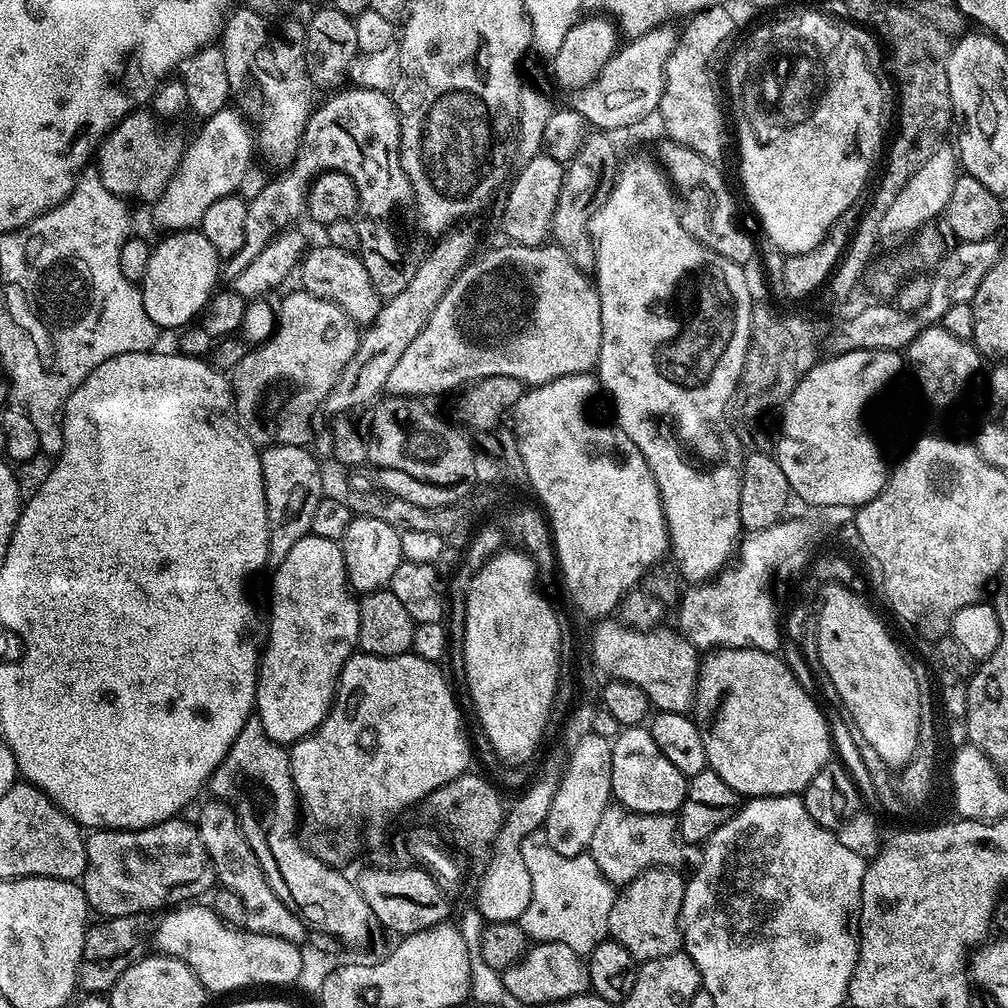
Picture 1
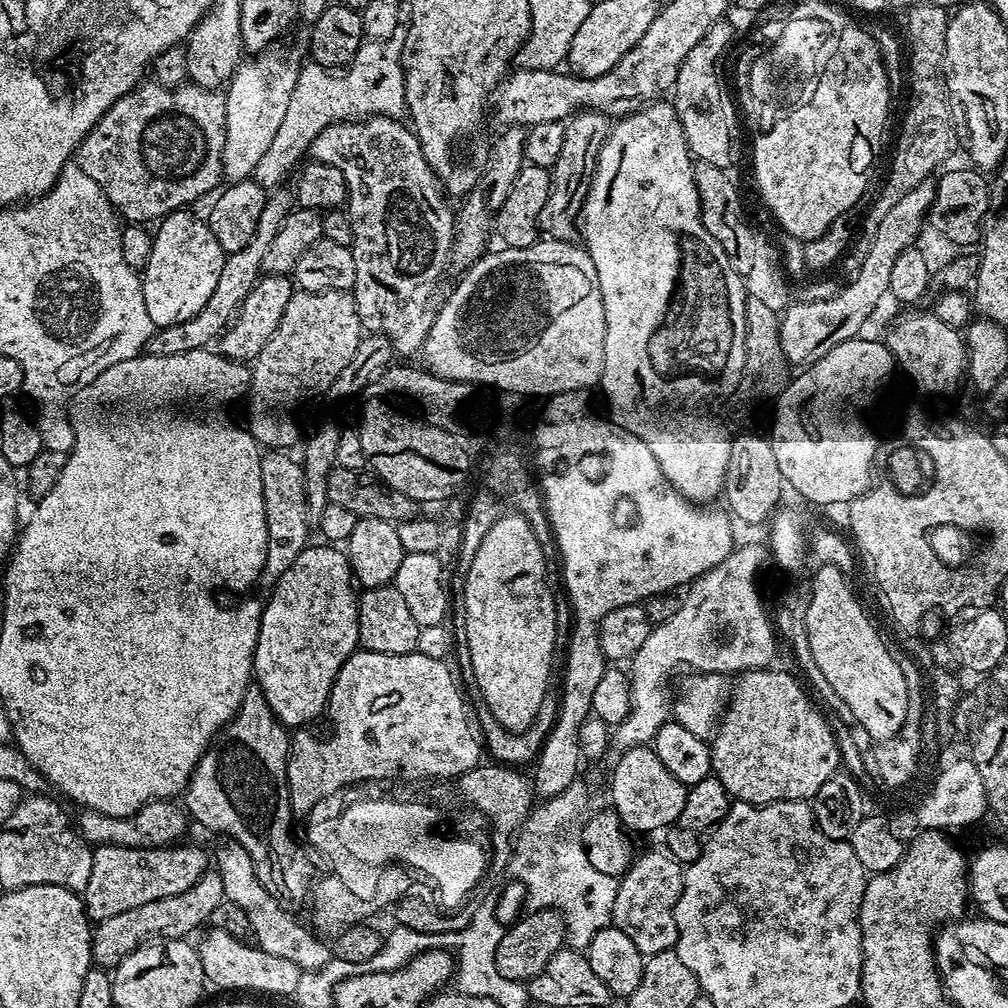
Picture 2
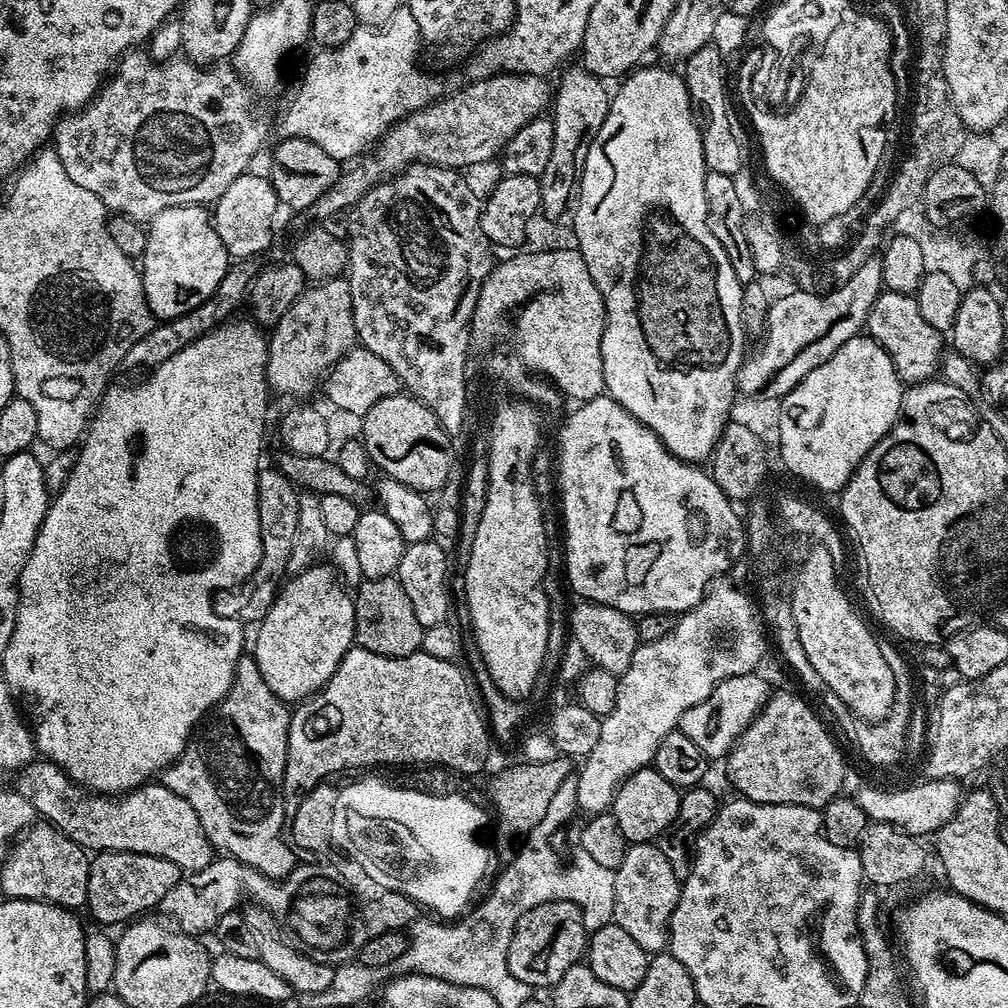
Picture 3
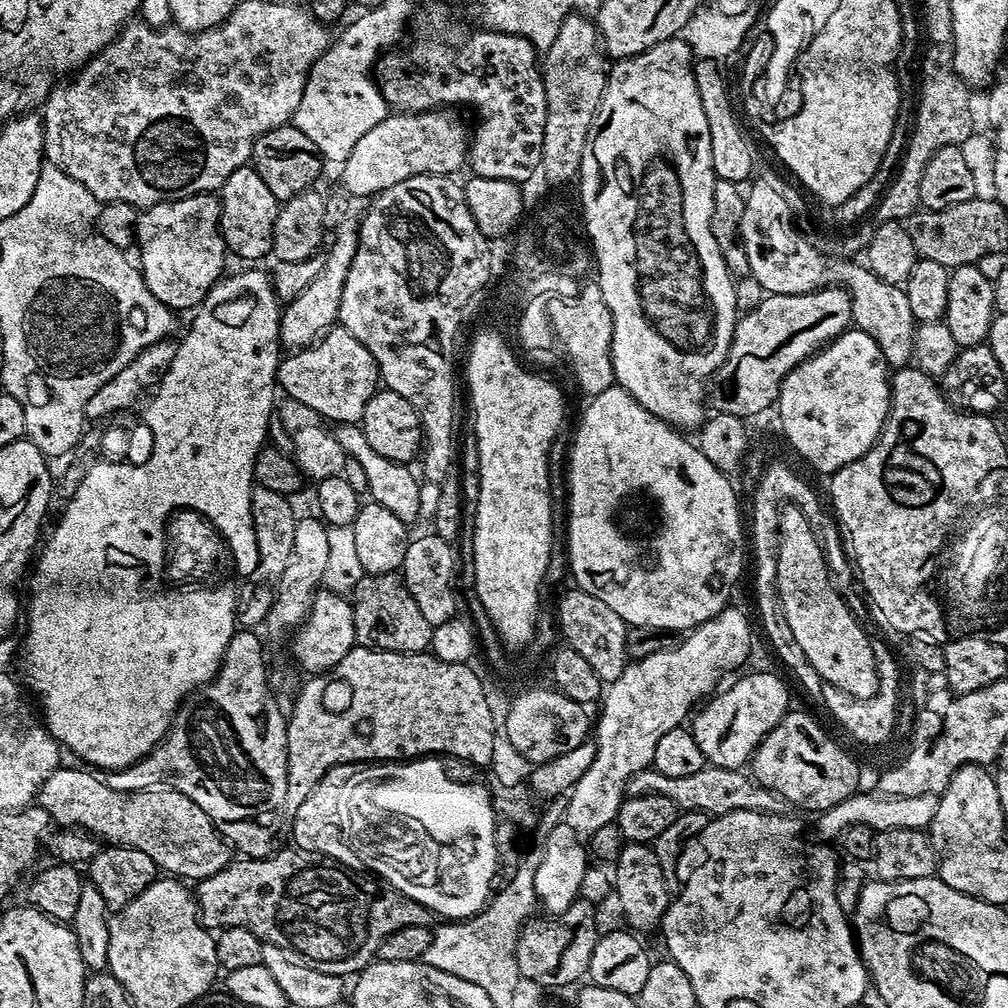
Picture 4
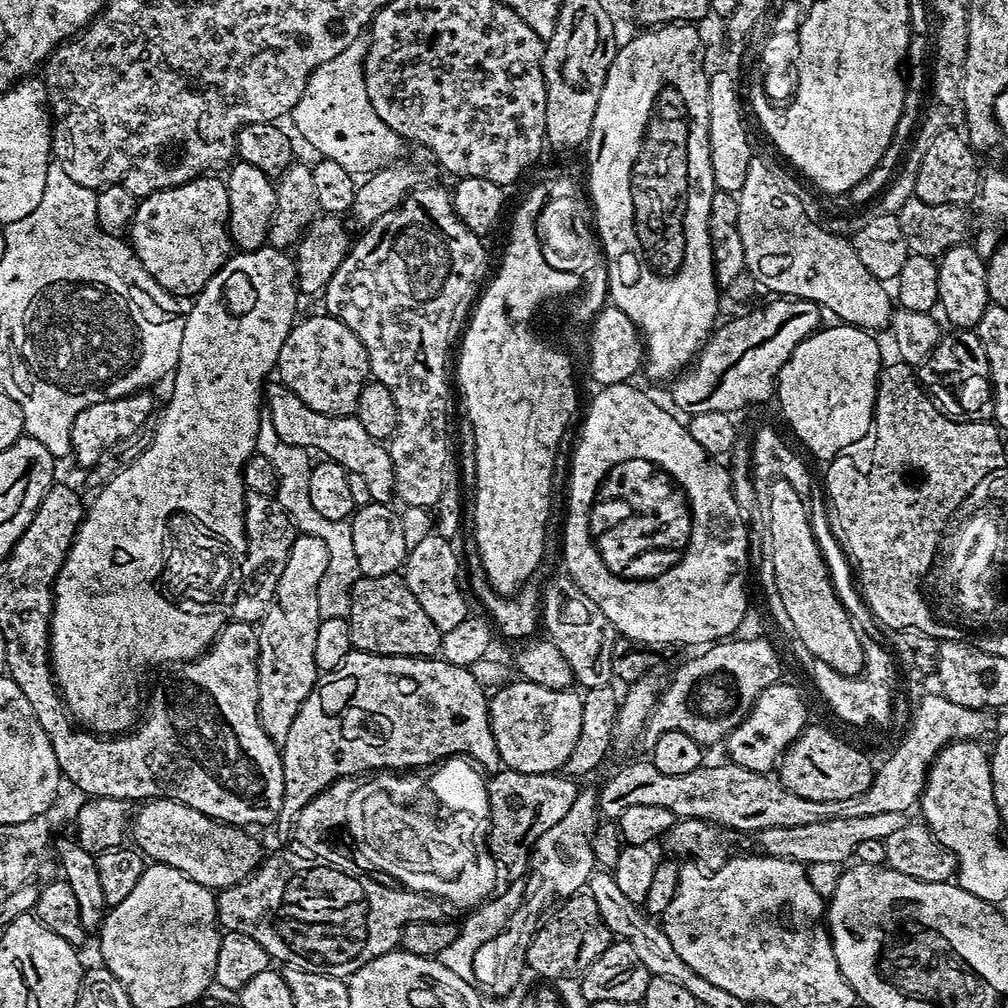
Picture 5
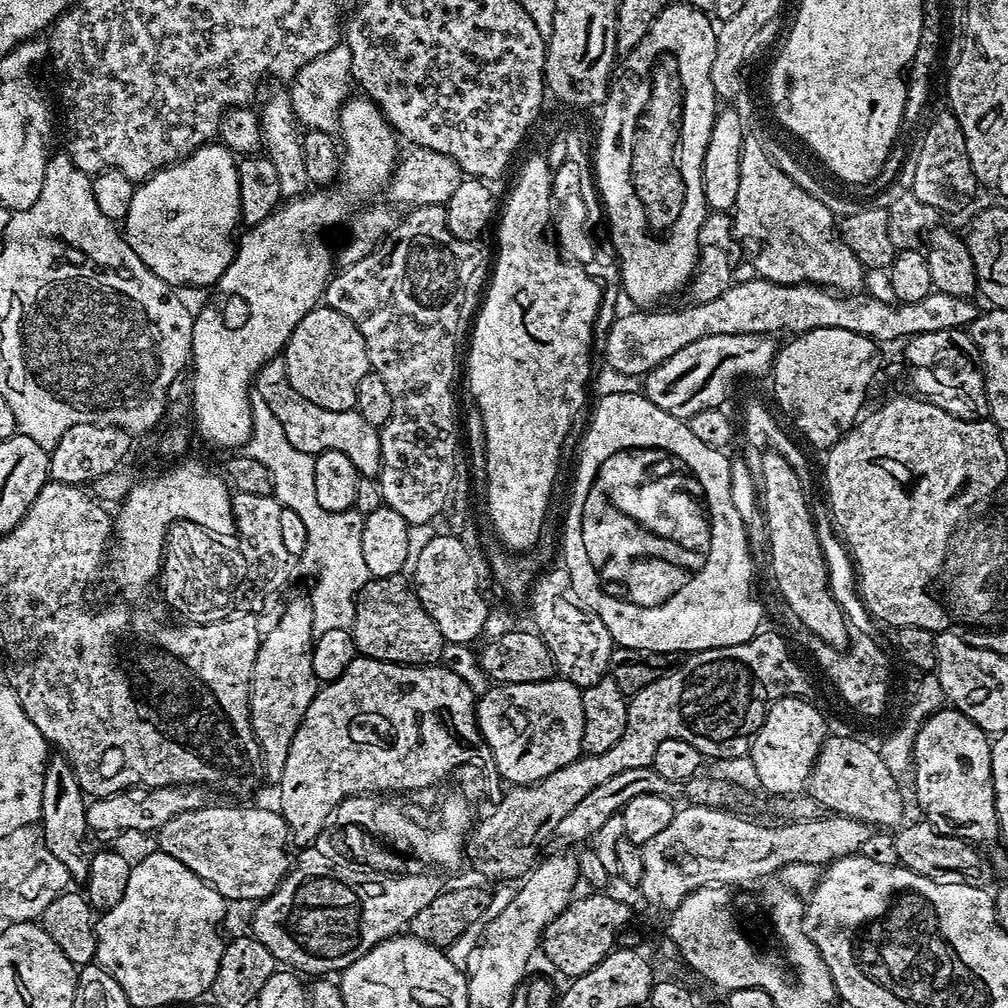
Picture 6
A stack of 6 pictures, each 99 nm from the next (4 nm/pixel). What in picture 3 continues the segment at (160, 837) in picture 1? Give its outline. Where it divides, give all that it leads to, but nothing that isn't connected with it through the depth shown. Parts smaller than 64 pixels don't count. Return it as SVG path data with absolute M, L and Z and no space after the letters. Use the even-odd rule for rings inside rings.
M97 852L88 865L86 912L97 920L93 920L97 925L123 925L147 913L144 912L147 908L155 909L159 906L162 898L166 898L166 894L181 879L181 868L161 856L136 856L133 852Z

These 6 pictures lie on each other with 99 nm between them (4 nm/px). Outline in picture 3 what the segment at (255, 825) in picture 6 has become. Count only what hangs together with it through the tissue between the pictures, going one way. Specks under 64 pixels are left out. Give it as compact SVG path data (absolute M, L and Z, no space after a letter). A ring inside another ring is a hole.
M43 758L33 759L32 763L21 768L15 773L14 780L15 791L20 792L30 806L34 806L41 821L52 824L59 832L66 834L66 838L89 853L133 852L136 856L161 856L177 864L185 873L202 870L214 859L212 843L202 830L202 822L198 822L198 814L194 814L194 806L190 806L186 798L178 798L174 790L166 790L162 783L149 782L113 798L75 784L56 764Z

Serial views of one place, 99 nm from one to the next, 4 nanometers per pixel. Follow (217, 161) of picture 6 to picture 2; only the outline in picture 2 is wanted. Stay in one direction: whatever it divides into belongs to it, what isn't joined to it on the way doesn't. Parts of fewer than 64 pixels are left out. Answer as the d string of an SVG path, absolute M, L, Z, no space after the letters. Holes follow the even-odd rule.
M177 210L163 217L154 228L150 262L142 270L146 314L150 314L152 325L165 328L194 318L206 306L206 298L214 294L225 255L218 238L192 210Z

